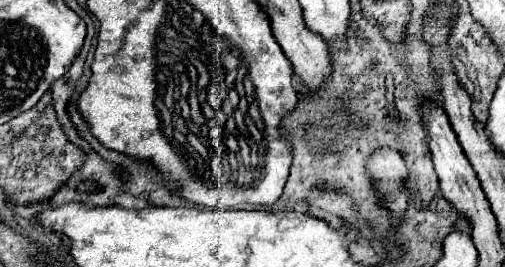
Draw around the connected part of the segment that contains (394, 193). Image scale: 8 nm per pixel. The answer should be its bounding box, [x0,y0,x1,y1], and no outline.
[368,148,408,216]

